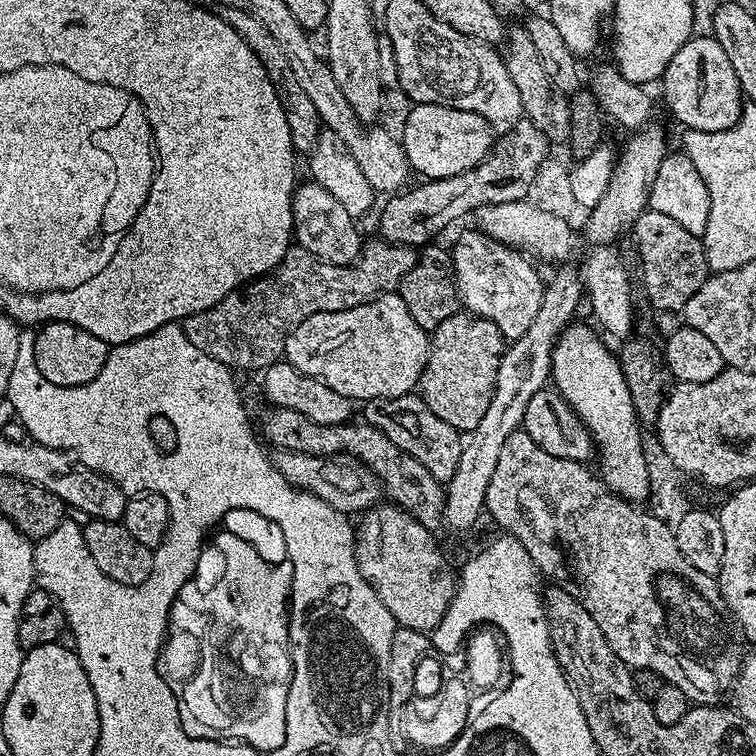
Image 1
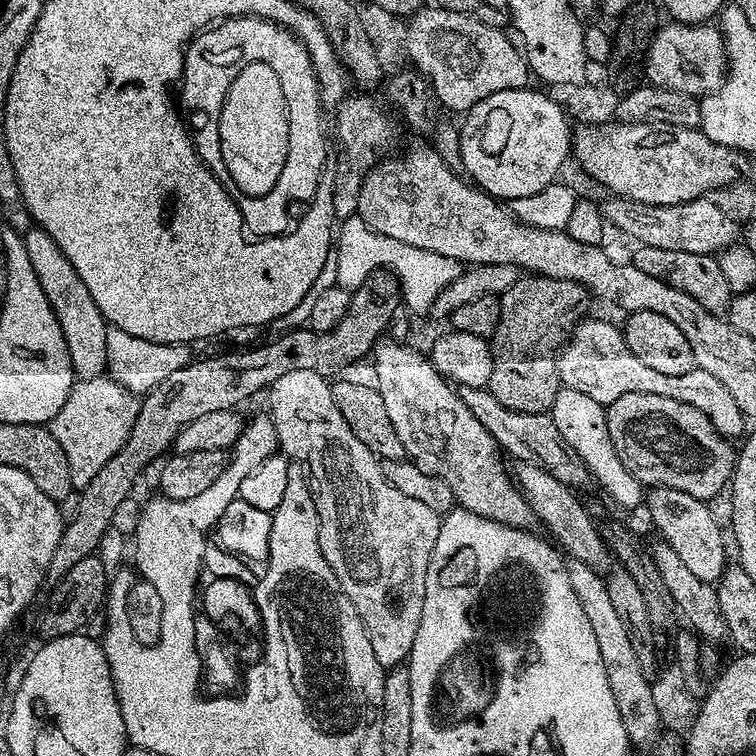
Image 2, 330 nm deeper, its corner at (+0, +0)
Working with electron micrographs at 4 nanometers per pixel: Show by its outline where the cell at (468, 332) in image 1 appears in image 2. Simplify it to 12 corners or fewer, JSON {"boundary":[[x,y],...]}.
{"boundary":[[524,274],[498,299],[487,389],[547,413],[585,319],[573,280]]}

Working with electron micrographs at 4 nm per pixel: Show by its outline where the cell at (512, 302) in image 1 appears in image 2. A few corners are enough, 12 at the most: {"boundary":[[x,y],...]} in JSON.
{"boundary":[[581,320],[560,349],[563,387],[599,404],[662,394],[745,435],[730,390],[697,367],[653,370],[608,320]]}

